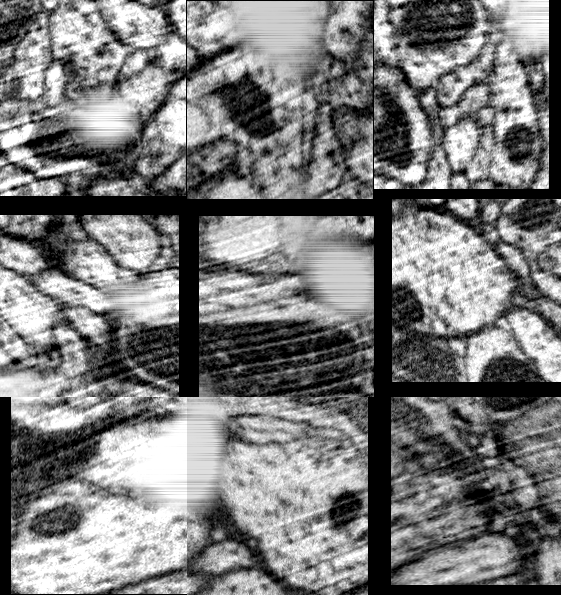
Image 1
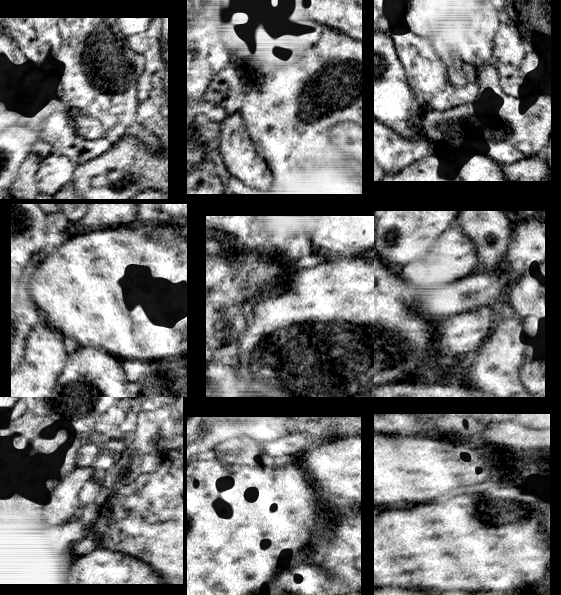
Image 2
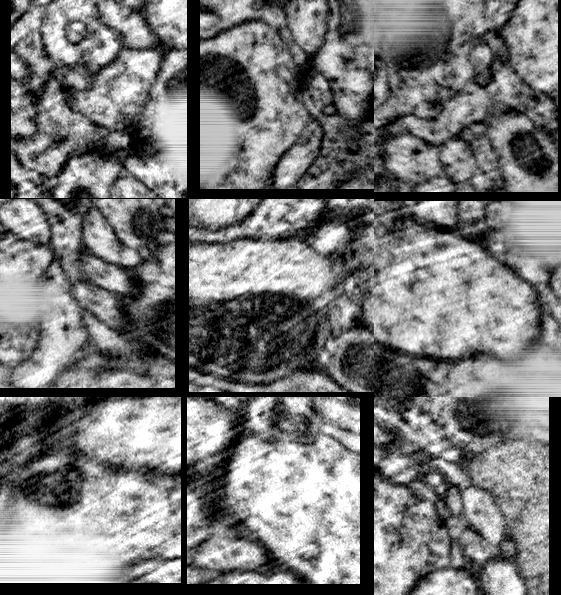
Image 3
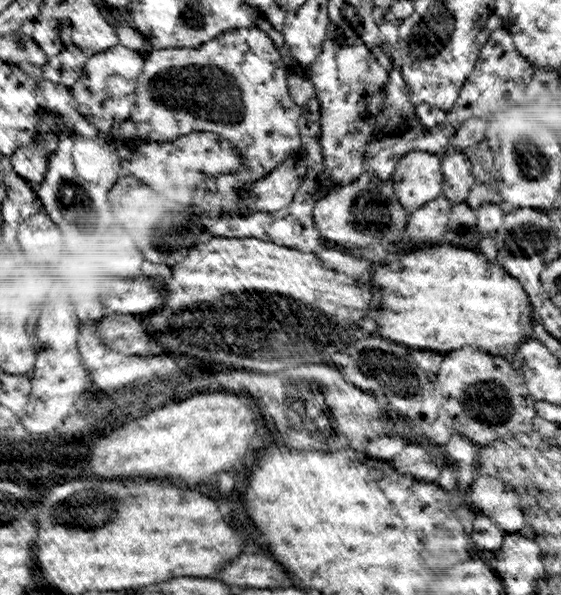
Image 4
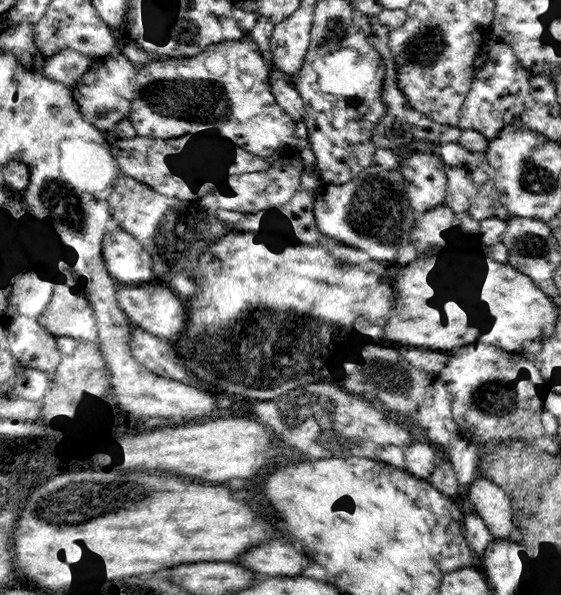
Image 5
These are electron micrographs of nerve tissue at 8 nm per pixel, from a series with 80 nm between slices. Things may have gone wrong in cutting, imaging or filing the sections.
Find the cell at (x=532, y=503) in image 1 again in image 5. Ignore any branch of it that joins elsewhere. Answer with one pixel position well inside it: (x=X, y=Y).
(x=492, y=505)

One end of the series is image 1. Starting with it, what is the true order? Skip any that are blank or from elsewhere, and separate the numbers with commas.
1, 2, 3, 4, 5

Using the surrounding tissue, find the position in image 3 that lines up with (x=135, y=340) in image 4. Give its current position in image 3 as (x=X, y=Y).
(x=126, y=326)

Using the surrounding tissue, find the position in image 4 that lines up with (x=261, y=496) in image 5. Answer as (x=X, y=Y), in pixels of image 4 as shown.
(x=250, y=502)

